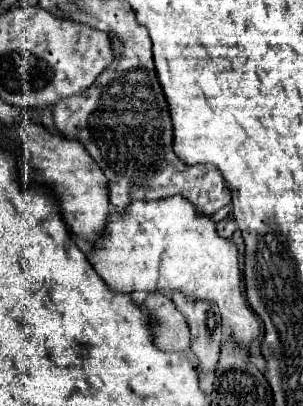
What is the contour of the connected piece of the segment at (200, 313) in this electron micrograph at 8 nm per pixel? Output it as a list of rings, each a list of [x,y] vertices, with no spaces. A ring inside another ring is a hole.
[[[176,292],[172,300],[176,308],[184,314],[190,326],[190,332],[192,332],[190,352],[198,360],[198,370],[202,374],[216,372],[216,366],[220,360],[220,346],[222,346],[222,324],[220,324],[218,308],[212,306],[210,302],[192,300]],[[212,330],[216,330],[214,336],[212,336]]]

